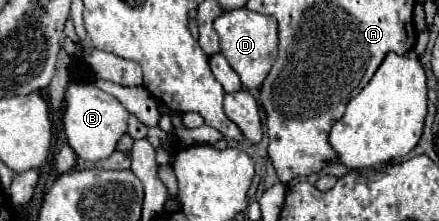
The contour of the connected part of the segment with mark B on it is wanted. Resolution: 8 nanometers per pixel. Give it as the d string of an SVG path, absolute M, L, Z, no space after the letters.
M72 84L64 92L66 112L64 112L64 130L68 144L74 148L76 156L86 162L100 162L112 156L120 136L128 132L128 110L114 96L92 84Z

